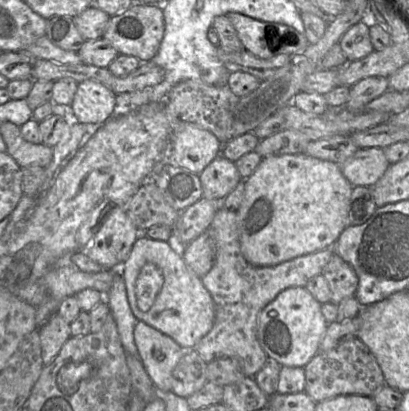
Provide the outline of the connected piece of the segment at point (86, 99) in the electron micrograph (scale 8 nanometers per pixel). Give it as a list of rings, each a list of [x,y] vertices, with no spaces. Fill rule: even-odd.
[[[85,80],[78,84],[69,117],[82,124],[105,123],[115,116],[117,95],[103,84]]]

